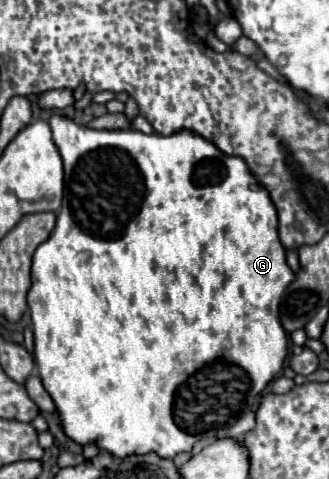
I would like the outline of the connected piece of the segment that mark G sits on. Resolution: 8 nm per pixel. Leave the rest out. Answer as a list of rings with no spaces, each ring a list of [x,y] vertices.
[[[59,113],[51,115],[49,127],[53,131],[53,141],[55,141],[61,157],[63,157],[63,167],[65,167],[65,195],[63,195],[63,203],[61,203],[61,209],[57,213],[57,223],[55,223],[55,229],[53,229],[51,237],[35,249],[33,267],[31,267],[31,281],[33,281],[33,285],[31,285],[29,295],[27,295],[27,303],[32,320],[32,331],[35,333],[35,363],[37,363],[37,369],[39,369],[43,387],[51,395],[51,399],[53,399],[53,403],[57,407],[59,421],[61,421],[61,427],[63,427],[65,435],[71,441],[79,443],[81,447],[85,447],[89,443],[95,443],[99,449],[107,451],[109,455],[115,455],[117,459],[125,459],[127,455],[147,455],[147,453],[157,453],[163,459],[173,459],[177,453],[183,453],[183,451],[189,453],[193,449],[193,443],[197,439],[203,439],[203,435],[209,429],[215,429],[217,423],[235,423],[241,417],[241,413],[251,411],[253,405],[255,405],[255,401],[257,401],[257,397],[265,391],[265,387],[283,369],[283,361],[287,357],[287,333],[283,331],[283,327],[279,323],[279,303],[281,303],[281,297],[283,297],[287,285],[295,279],[295,275],[293,275],[293,271],[287,265],[285,249],[283,249],[283,245],[279,241],[279,235],[277,235],[277,211],[275,211],[275,207],[273,207],[273,203],[269,199],[267,189],[257,183],[257,179],[251,175],[251,171],[247,169],[247,165],[245,165],[243,159],[239,159],[239,157],[227,157],[213,143],[209,143],[209,141],[193,135],[191,131],[173,133],[169,137],[159,135],[159,133],[145,135],[145,133],[135,131],[135,129],[125,129],[125,131],[95,131],[95,129],[87,129],[83,125],[77,125],[73,119],[69,119],[65,115],[59,115]]]

